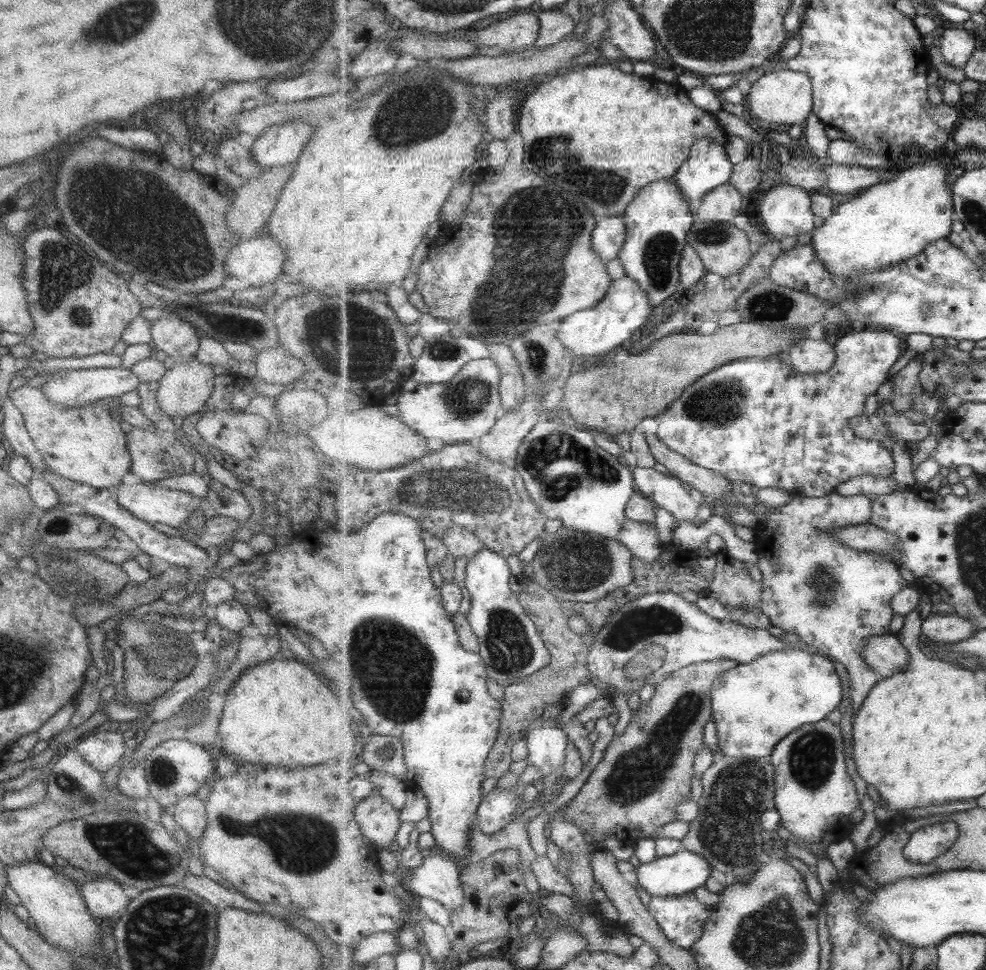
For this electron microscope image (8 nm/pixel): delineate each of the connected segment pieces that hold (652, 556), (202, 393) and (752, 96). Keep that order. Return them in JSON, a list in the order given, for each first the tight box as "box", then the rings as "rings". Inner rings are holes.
[{"box":[617,521,661,562],"rings":[[[625,521],[625,527],[617,535],[617,540],[624,544],[634,556],[645,562],[655,562],[661,556],[661,540],[652,522]]]},{"box":[155,359,215,417],"rings":[[[191,359],[186,364],[174,364],[171,369],[165,370],[163,376],[158,380],[155,392],[157,407],[161,408],[161,412],[169,417],[198,416],[215,386],[215,374],[212,372],[212,368],[213,365],[202,364]]]},{"box":[745,68,814,127],"rings":[[[787,68],[771,70],[762,75],[751,88],[746,89],[745,104],[759,119],[777,124],[799,124],[804,127],[811,112],[814,112],[814,85],[805,72]]]}]

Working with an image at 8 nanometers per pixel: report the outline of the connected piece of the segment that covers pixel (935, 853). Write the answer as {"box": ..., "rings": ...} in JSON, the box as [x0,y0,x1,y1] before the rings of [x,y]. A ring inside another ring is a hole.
{"box":[903,822,959,865],"rings":[[[953,822],[923,826],[914,832],[903,852],[910,862],[925,865],[947,853],[959,836],[959,826]]]}

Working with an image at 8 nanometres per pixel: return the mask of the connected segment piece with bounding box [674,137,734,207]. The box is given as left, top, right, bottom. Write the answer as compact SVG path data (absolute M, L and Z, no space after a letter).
M699 137L691 147L689 160L674 180L689 204L696 207L711 189L729 183L733 170L734 164L723 143L717 143L711 137Z

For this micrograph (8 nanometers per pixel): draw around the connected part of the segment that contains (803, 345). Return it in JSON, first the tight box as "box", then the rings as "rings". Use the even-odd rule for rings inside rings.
{"box":[789,338,838,374],"rings":[[[802,338],[789,349],[791,366],[802,374],[821,374],[834,368],[838,354],[836,346],[827,340]]]}

